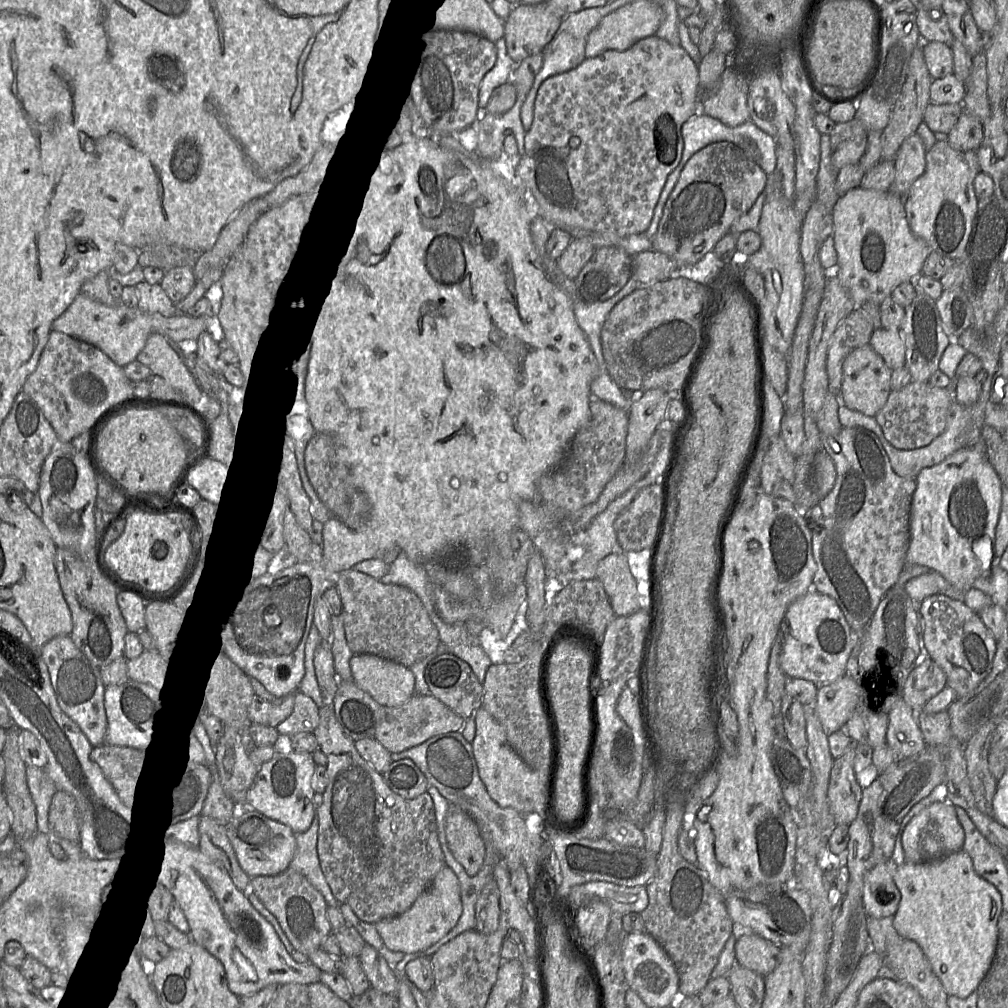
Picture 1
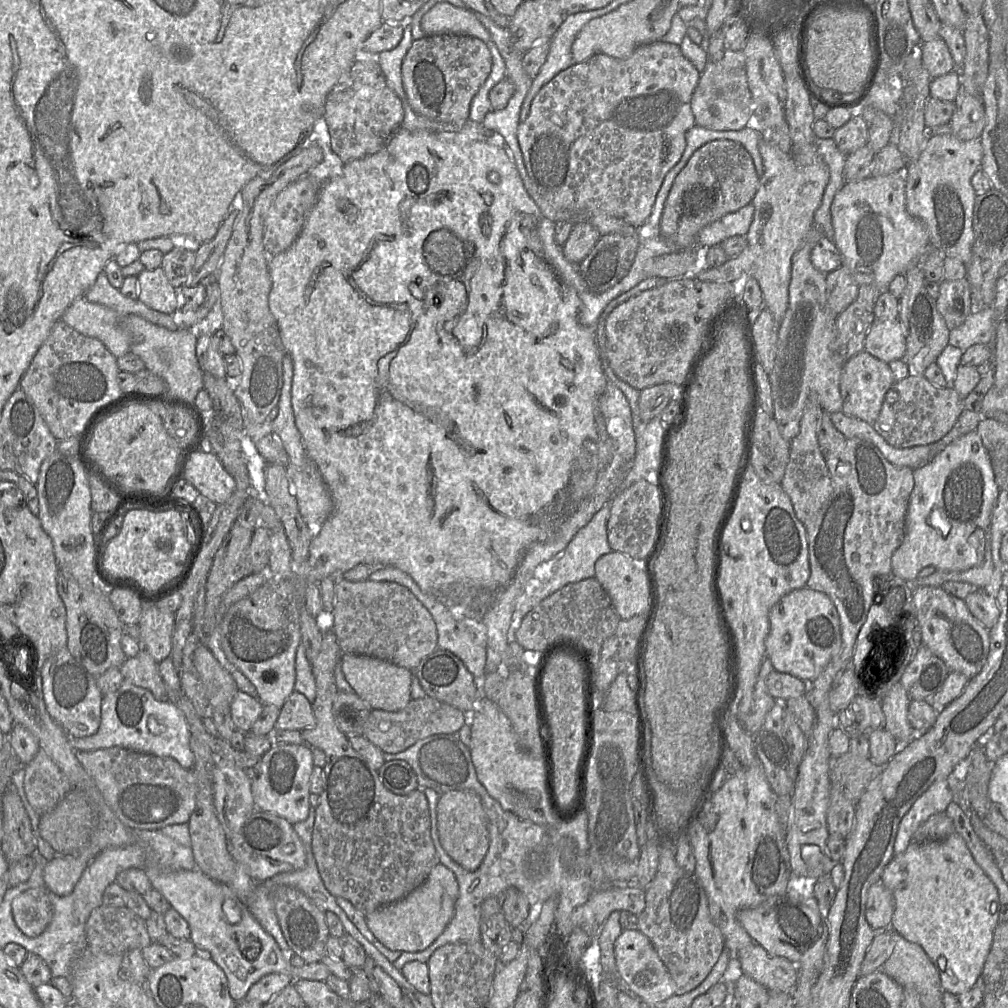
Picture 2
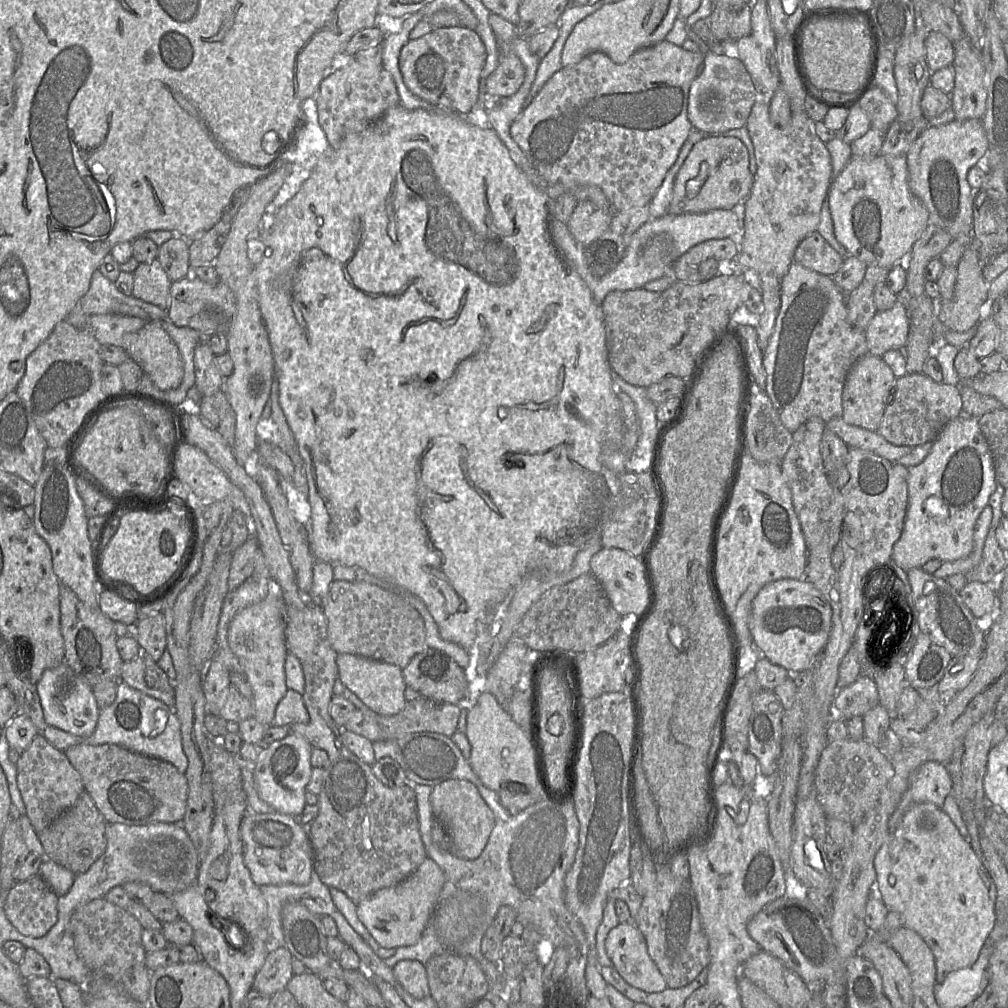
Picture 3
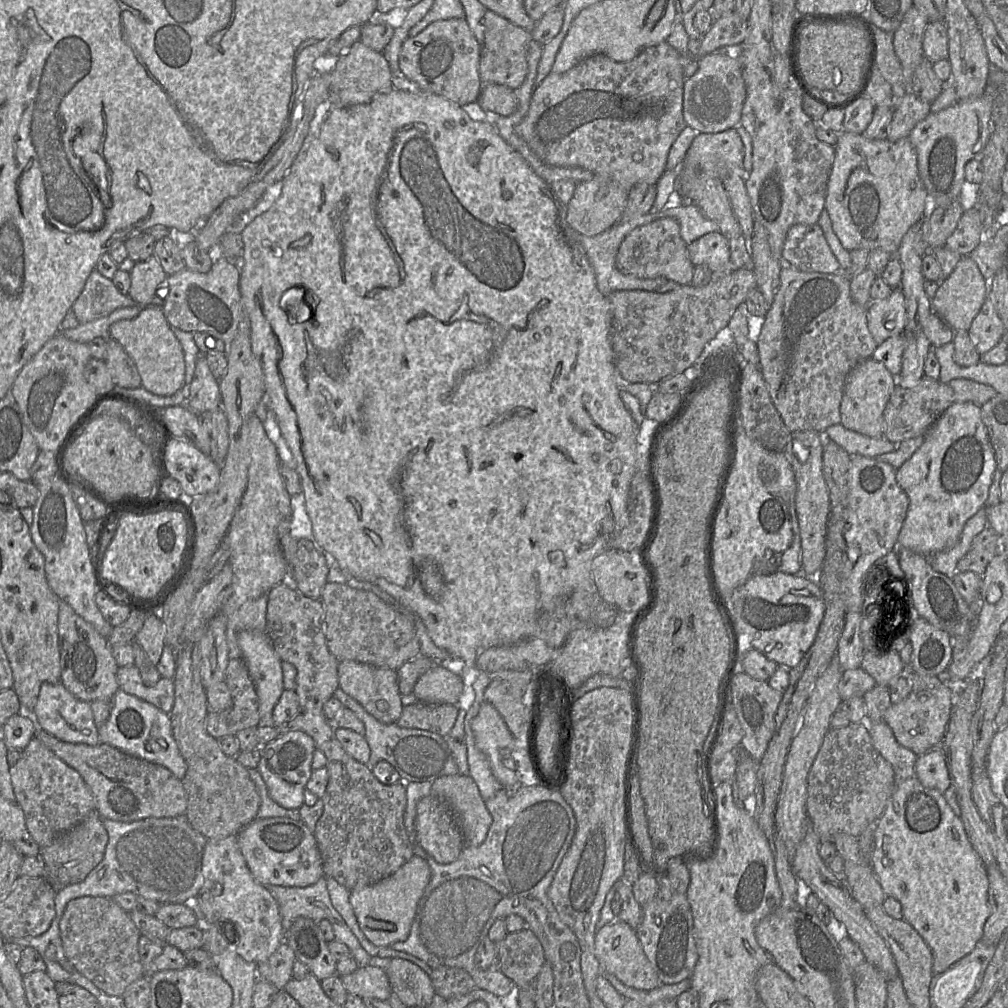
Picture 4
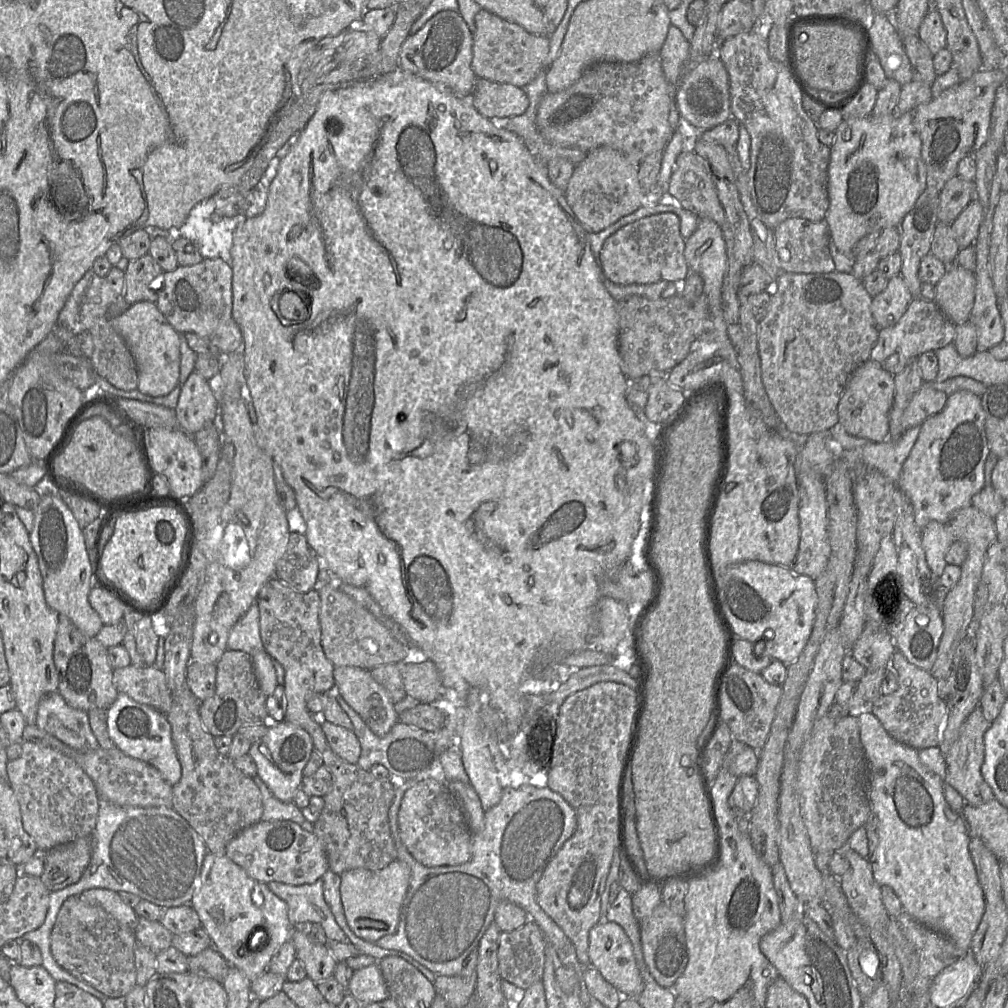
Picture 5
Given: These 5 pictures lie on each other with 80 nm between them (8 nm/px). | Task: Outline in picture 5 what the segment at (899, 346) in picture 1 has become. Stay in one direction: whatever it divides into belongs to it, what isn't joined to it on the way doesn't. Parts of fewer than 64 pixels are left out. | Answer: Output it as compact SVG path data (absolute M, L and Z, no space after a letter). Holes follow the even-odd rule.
M901 274L888 279L886 288L871 303L877 329L894 326L906 312L911 300L912 295Z

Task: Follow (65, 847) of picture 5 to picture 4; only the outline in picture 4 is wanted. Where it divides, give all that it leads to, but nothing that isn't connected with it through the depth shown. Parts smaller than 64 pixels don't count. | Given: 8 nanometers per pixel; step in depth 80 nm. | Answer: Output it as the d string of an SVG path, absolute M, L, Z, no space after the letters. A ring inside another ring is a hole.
M97 808L71 830L59 836L51 845L41 848L45 861L45 878L55 888L83 881L104 857L108 834Z

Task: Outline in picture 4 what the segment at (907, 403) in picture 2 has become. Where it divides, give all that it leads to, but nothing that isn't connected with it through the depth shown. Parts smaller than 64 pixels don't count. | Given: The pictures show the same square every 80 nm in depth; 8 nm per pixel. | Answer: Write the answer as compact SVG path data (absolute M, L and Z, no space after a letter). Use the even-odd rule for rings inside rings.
M923 377L912 387L903 387L898 382L884 410L884 437L893 443L924 437L937 419L953 403L957 402L953 389L946 383Z

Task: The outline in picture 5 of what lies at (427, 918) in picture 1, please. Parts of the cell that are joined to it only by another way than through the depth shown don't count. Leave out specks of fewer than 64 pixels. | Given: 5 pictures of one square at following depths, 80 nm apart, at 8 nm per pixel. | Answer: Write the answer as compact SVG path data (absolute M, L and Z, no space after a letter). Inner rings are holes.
M399 860L391 862L380 870L357 868L340 875L341 902L347 924L356 936L375 943L380 938L396 931L410 877L409 866Z

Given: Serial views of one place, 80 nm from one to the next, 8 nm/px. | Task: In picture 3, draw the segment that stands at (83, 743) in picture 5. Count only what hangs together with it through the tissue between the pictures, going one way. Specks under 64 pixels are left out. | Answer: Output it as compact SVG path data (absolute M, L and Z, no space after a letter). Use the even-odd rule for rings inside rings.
M63 662L55 668L45 670L37 684L37 692L48 727L54 727L82 738L93 734L98 723L100 709L92 686L66 663Z

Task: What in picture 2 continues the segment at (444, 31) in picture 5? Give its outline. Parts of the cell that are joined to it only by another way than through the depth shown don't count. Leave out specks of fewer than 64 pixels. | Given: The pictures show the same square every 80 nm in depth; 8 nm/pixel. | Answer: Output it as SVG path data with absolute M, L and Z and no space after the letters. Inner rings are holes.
M464 34L426 35L415 40L402 62L402 81L412 108L431 120L462 126L469 119L473 98L492 69L485 42Z

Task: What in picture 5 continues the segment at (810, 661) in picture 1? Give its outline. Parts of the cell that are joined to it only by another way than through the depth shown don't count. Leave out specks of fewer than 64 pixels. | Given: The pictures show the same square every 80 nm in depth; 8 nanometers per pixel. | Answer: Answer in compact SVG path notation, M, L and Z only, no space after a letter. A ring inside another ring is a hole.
M747 561L727 567L724 575L717 577L717 582L723 609L737 638L754 644L757 654L765 654L787 665L799 658L811 636L815 622L818 598L814 580L790 567Z

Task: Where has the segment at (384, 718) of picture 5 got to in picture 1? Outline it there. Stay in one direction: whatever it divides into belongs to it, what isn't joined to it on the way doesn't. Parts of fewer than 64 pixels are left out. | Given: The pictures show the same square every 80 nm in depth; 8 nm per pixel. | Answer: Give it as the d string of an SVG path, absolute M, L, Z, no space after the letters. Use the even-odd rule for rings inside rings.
M354 654L350 660L353 681L383 707L398 707L415 694L410 668L370 654Z

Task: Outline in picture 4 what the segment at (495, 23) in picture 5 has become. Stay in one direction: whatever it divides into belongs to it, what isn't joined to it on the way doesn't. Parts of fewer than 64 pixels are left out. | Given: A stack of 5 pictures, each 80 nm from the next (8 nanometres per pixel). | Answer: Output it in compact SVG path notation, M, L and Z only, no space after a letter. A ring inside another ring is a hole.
M489 10L483 16L483 25L485 37L479 60L479 75L483 85L494 83L513 90L519 88L528 73L527 50L533 40L531 33Z

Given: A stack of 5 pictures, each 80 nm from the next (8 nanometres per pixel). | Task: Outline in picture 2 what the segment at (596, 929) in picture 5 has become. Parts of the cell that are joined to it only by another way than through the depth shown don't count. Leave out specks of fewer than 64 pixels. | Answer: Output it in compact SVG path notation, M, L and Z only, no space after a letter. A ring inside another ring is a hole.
M623 930L614 943L619 975L640 1000L654 1004L675 994L675 982L649 938L639 930Z

